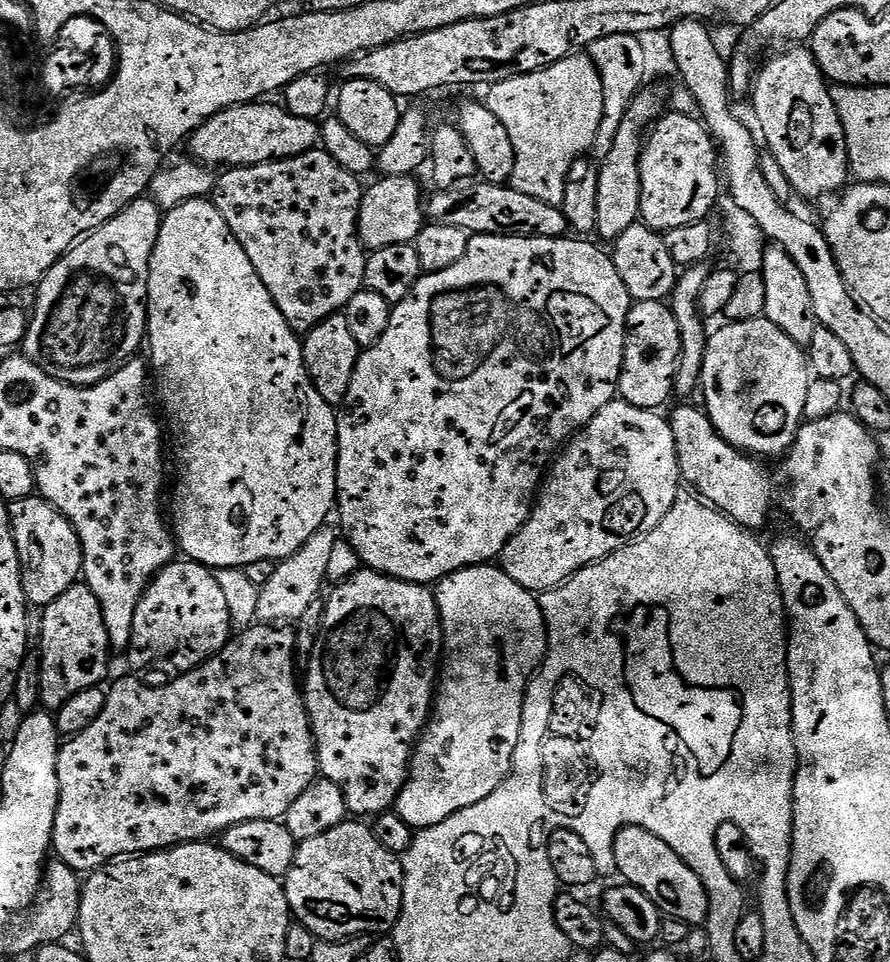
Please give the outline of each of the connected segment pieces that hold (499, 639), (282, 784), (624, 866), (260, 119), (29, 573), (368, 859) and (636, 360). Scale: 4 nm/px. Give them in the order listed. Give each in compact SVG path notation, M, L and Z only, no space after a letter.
M491 563L463 568L435 585L434 595L444 628L442 679L434 697L430 719L416 742L412 763L396 799L394 811L414 830L423 830L446 822L454 814L490 798L510 774L514 750L522 730L524 694L530 671L543 661L546 629L539 599L527 592L504 569Z
M251 626L235 638L229 639L224 649L205 660L196 668L185 671L177 680L161 688L151 688L140 680L128 676L107 689L106 706L82 734L71 737L58 754L58 786L60 801L56 811L56 822L52 845L54 852L66 867L76 874L91 874L103 869L105 864L131 858L149 852L162 852L178 844L194 844L219 837L225 830L247 820L280 820L294 806L302 790L306 790L318 779L316 763L316 740L312 737L312 723L308 717L308 705L304 703L301 681L296 681L296 634L284 626Z
M626 826L616 836L614 862L617 873L627 883L642 890L642 894L646 894L664 916L673 916L689 926L703 925L707 921L708 892L704 884L687 862L658 838L658 834L650 834L650 830L642 826Z
M253 102L222 110L193 132L190 137L193 161L203 165L224 164L228 168L244 168L248 164L265 164L271 160L285 160L301 156L317 147L321 125L316 120L296 117L279 103Z
M39 494L11 501L8 513L14 542L18 546L24 593L29 605L43 606L54 602L66 594L70 586L77 584L84 570L84 554L74 526L49 500Z
M345 822L338 826L334 826L334 830L326 830L326 834L318 834L318 838L299 841L296 857L294 858L294 866L288 872L288 875L283 877L282 883L284 885L284 893L288 899L288 907L291 915L295 917L299 923L305 924L318 938L323 938L325 940L342 940L353 936L388 934L395 929L396 924L400 921L400 911L402 910L402 902L404 901L404 865L401 857L396 856L390 850L386 850L386 846L382 846L382 842L376 837L375 831L373 831L369 825L367 828L364 824L367 823Z
M663 300L635 301L628 312L628 334L624 337L619 399L639 408L663 409L663 404L673 399L679 361L680 335L671 307Z

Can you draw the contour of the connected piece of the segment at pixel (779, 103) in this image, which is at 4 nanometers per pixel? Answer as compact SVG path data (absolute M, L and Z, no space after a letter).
M804 46L784 51L788 50L759 69L750 101L760 123L759 135L762 140L764 135L763 143L782 166L793 193L816 200L831 192L839 193L849 183L848 143L833 93L811 51Z

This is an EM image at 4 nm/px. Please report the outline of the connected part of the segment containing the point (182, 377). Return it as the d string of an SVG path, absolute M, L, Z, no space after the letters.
M203 198L186 201L185 204L178 205L177 208L170 209L160 222L160 233L158 234L158 242L154 246L154 254L150 258L150 274L148 275L148 330L146 333L147 347L152 347L152 364L150 360L150 368L154 373L154 388L160 391L160 400L164 403L164 412L168 415L168 424L166 420L166 428L170 433L170 440L176 443L176 456L180 459L180 477L176 480L176 493L172 496L172 516L170 512L170 527L174 533L174 539L178 545L179 551L183 553L189 560L196 561L197 564L204 564L213 570L218 568L240 568L247 569L248 564L260 564L263 560L272 560L271 562L279 562L288 560L295 556L301 546L315 534L315 532L325 527L329 523L328 515L333 515L334 505L336 504L336 417L333 405L327 404L322 398L322 394L318 394L318 390L314 390L310 374L304 365L304 346L301 337L292 331L292 327L286 322L286 318L278 310L278 306L274 302L274 298L270 298L270 290L266 290L266 286L262 282L262 278L258 278L258 270L254 270L254 262L250 262L250 258L246 258L246 250L242 250L242 246L238 242L238 238L230 230L230 226L226 222L226 218L222 218L222 214L216 209L211 199Z

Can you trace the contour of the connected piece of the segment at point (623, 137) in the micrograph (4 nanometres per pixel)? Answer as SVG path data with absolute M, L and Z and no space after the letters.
M644 86L630 102L625 118L614 137L614 146L603 153L598 167L598 222L596 232L601 241L615 242L630 226L641 219L642 174L640 173L640 154L646 143L646 133L665 115L664 100L650 86Z

